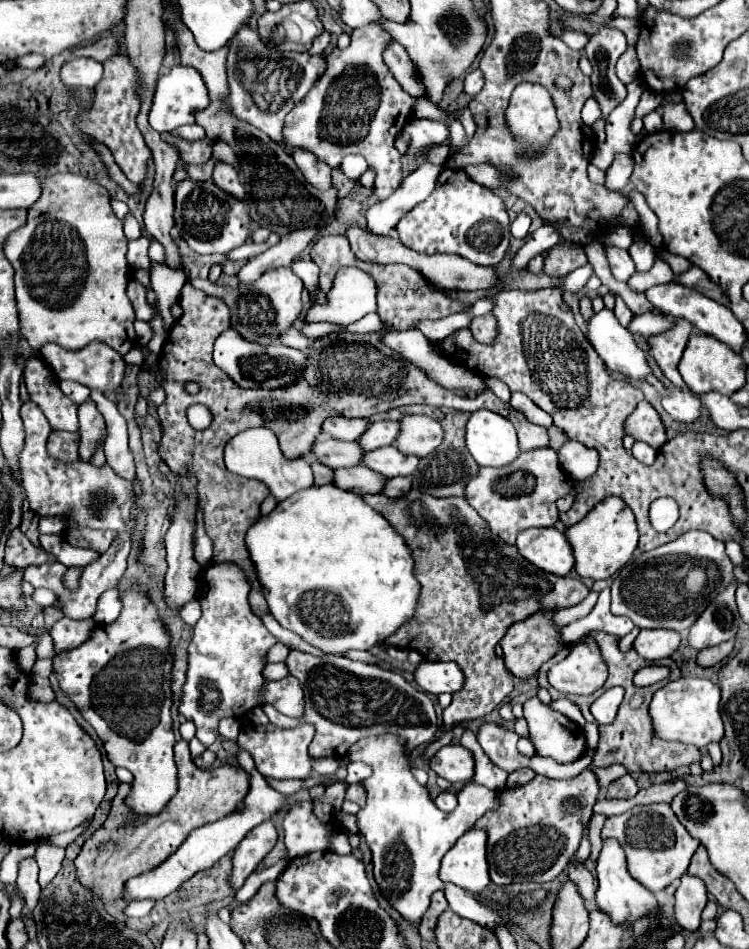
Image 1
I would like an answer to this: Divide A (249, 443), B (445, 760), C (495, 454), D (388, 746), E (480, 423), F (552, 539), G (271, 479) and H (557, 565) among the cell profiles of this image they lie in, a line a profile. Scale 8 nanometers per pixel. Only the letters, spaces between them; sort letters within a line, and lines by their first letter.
A G
B
C E
D
F H

